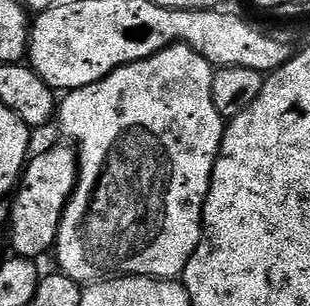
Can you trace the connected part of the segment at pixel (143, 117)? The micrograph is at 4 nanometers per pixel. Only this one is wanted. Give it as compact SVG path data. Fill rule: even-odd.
M170 45L149 59L141 59L132 65L121 67L110 73L105 79L89 87L72 89L67 97L58 102L57 126L68 142L77 146L79 154L79 182L75 184L73 195L61 215L59 234L55 240L53 257L59 260L58 272L64 273L81 287L98 283L113 277L154 277L161 281L182 278L189 259L203 242L203 208L207 192L211 186L211 176L215 161L219 157L219 148L223 142L225 119L213 107L213 67L204 57L188 45Z

